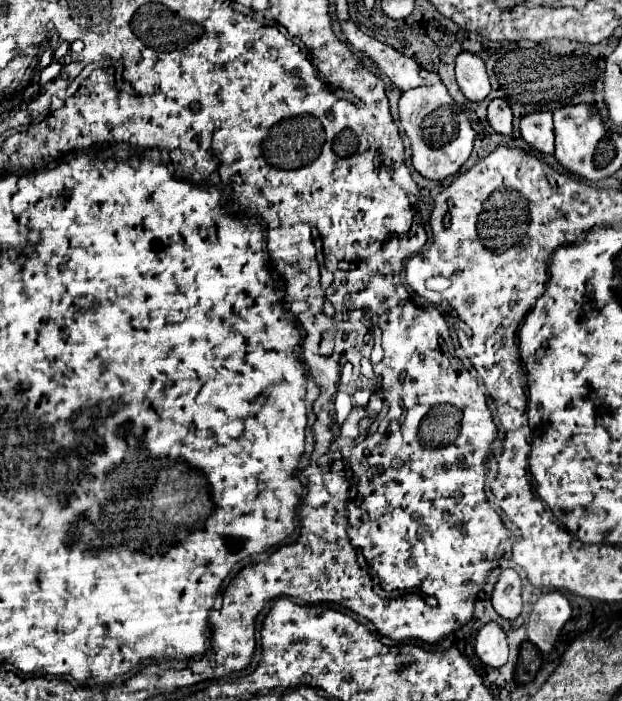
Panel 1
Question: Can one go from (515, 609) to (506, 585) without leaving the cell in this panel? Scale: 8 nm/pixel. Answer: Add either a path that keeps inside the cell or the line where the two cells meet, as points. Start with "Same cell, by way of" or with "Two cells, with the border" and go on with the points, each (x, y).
Same cell, by way of (498, 589)

